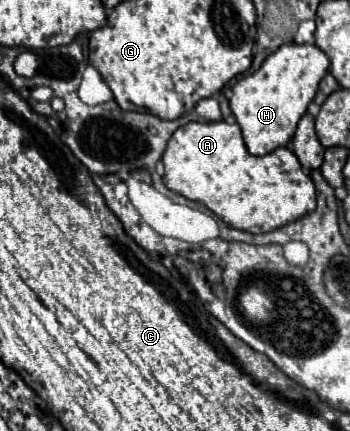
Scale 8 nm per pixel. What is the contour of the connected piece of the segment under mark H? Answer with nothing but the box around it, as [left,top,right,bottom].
[229,43,329,155]

